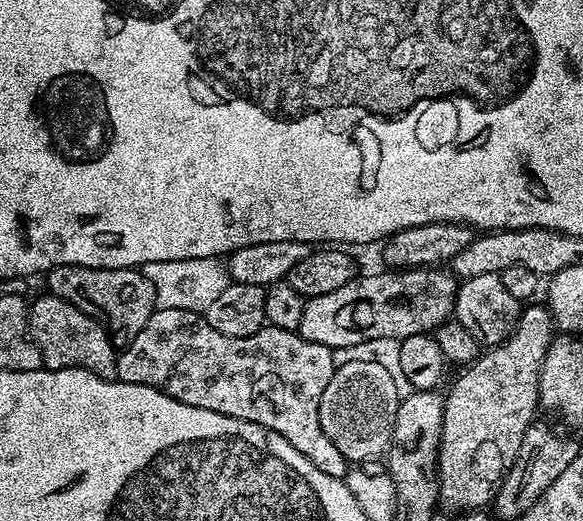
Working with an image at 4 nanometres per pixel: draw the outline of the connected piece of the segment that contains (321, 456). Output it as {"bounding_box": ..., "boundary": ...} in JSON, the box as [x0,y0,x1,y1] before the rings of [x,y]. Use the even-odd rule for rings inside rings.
{"bounding_box":[115,307,349,479],"boundary":[[[164,307],[155,310],[149,321],[145,321],[145,329],[141,329],[141,333],[137,333],[137,337],[130,339],[126,347],[118,352],[115,364],[118,382],[155,387],[178,403],[255,423],[266,431],[285,437],[285,441],[289,441],[301,457],[313,461],[321,473],[343,479],[349,470],[349,461],[341,449],[325,437],[319,424],[321,393],[325,385],[329,385],[335,369],[332,348],[305,341],[296,332],[265,325],[249,337],[229,337],[225,333],[217,333],[217,329],[213,329],[200,312]]]}

